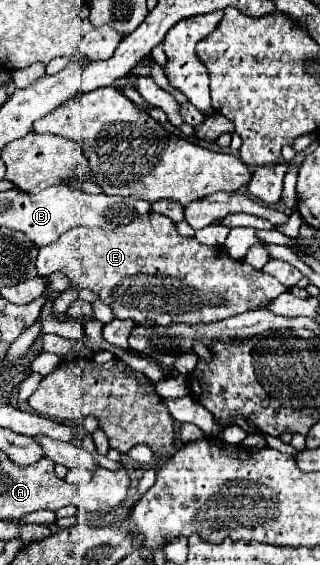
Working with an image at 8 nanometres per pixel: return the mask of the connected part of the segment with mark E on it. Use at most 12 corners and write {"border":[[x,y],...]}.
{"border":[[161,214],[39,248],[139,326],[209,324],[287,288]]}

